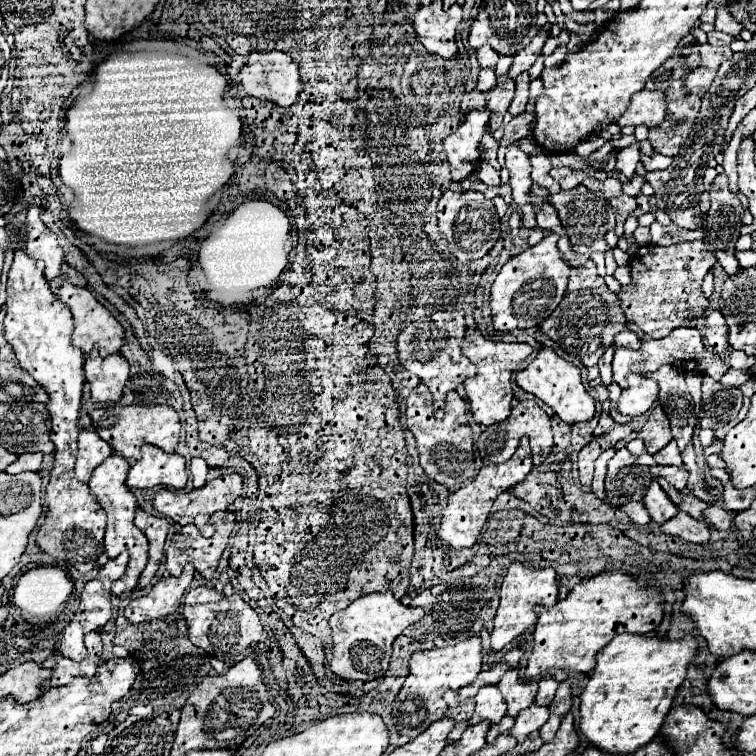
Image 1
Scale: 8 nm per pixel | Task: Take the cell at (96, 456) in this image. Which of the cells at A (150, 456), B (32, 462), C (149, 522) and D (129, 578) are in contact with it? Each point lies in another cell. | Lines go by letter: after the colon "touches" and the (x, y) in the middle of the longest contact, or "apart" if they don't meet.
A: apart
B: apart
C: apart
D: touches (97, 466)

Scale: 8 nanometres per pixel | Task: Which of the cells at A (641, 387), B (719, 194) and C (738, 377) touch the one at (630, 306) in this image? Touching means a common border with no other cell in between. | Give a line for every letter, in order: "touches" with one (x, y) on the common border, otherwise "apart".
A: apart
B: touches (709, 250)
C: apart

